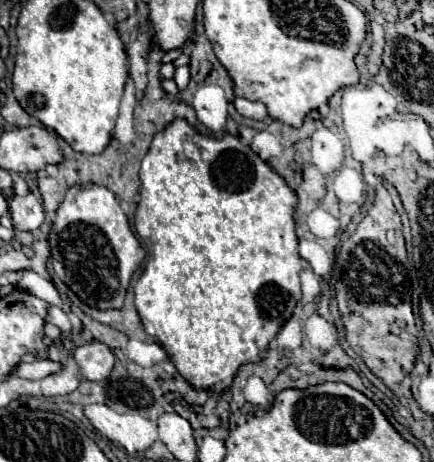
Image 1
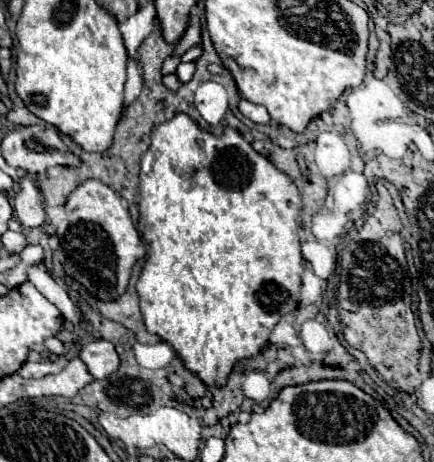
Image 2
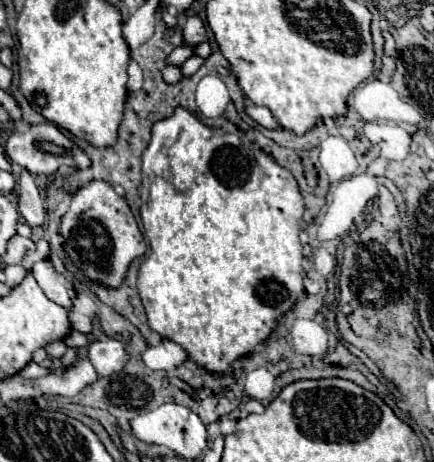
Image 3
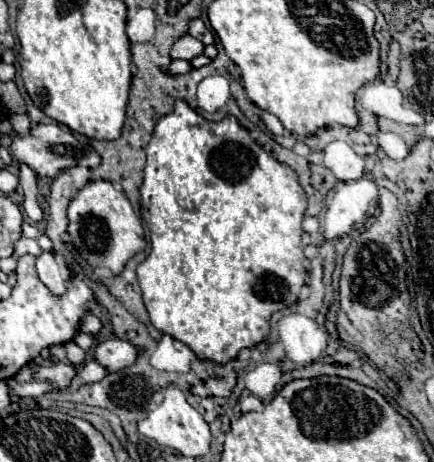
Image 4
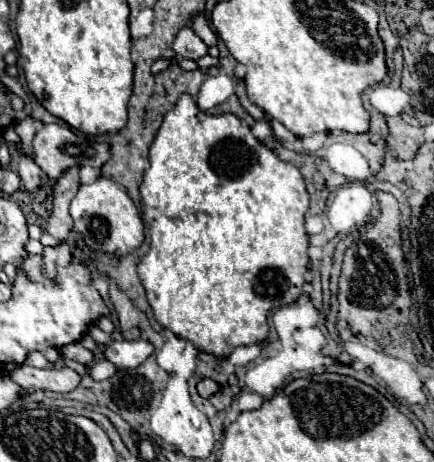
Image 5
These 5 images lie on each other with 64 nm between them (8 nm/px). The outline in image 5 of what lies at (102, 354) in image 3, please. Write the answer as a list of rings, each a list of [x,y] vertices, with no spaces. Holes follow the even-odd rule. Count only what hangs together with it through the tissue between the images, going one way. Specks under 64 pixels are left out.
[[[112,340],[104,346],[104,358],[110,360],[118,370],[140,366],[152,352],[154,346],[144,340]]]

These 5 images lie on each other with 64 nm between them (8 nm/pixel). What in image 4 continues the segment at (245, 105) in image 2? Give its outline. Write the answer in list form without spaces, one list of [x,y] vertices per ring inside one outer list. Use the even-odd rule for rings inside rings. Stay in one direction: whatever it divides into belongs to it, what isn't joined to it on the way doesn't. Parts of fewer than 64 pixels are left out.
[[[258,110],[258,116],[260,116],[260,120],[266,124],[266,128],[268,128],[272,134],[284,134],[284,132],[286,132],[284,126],[280,124],[280,120],[278,120],[274,114],[270,114],[270,112],[266,112],[266,110]]]

